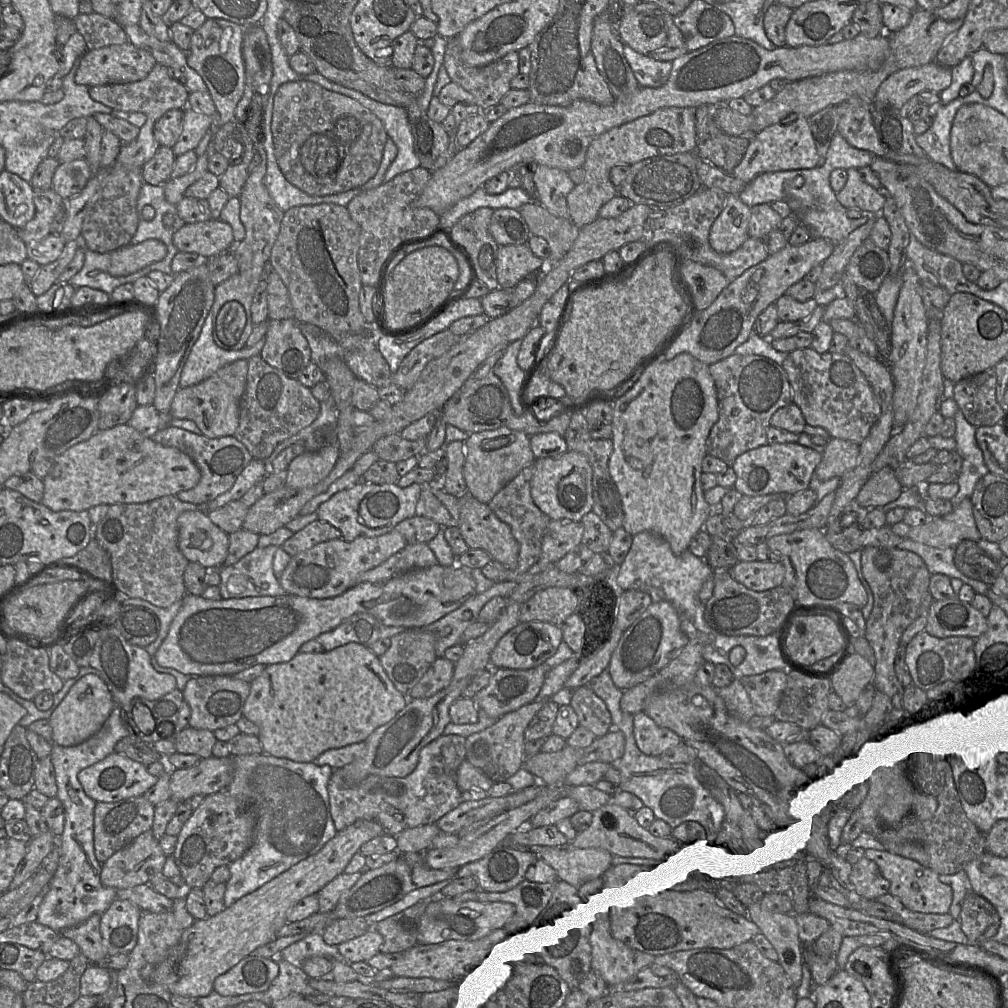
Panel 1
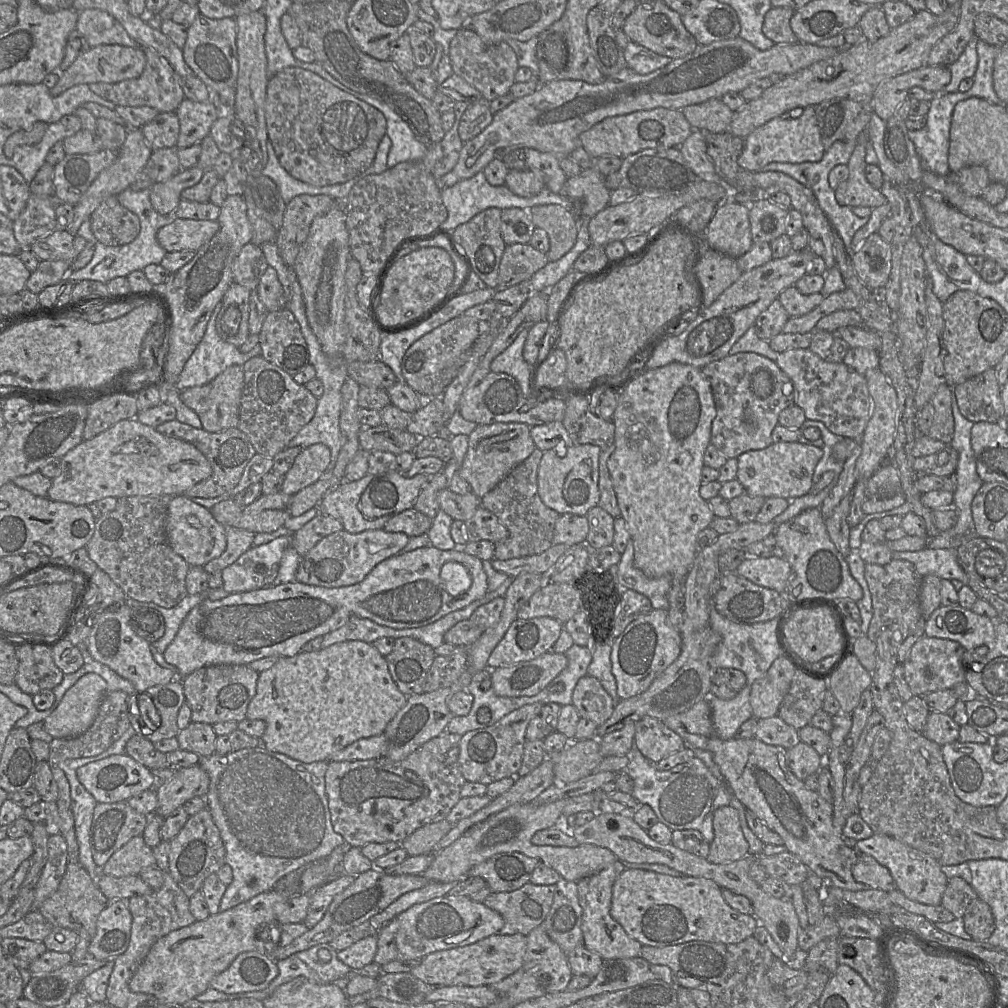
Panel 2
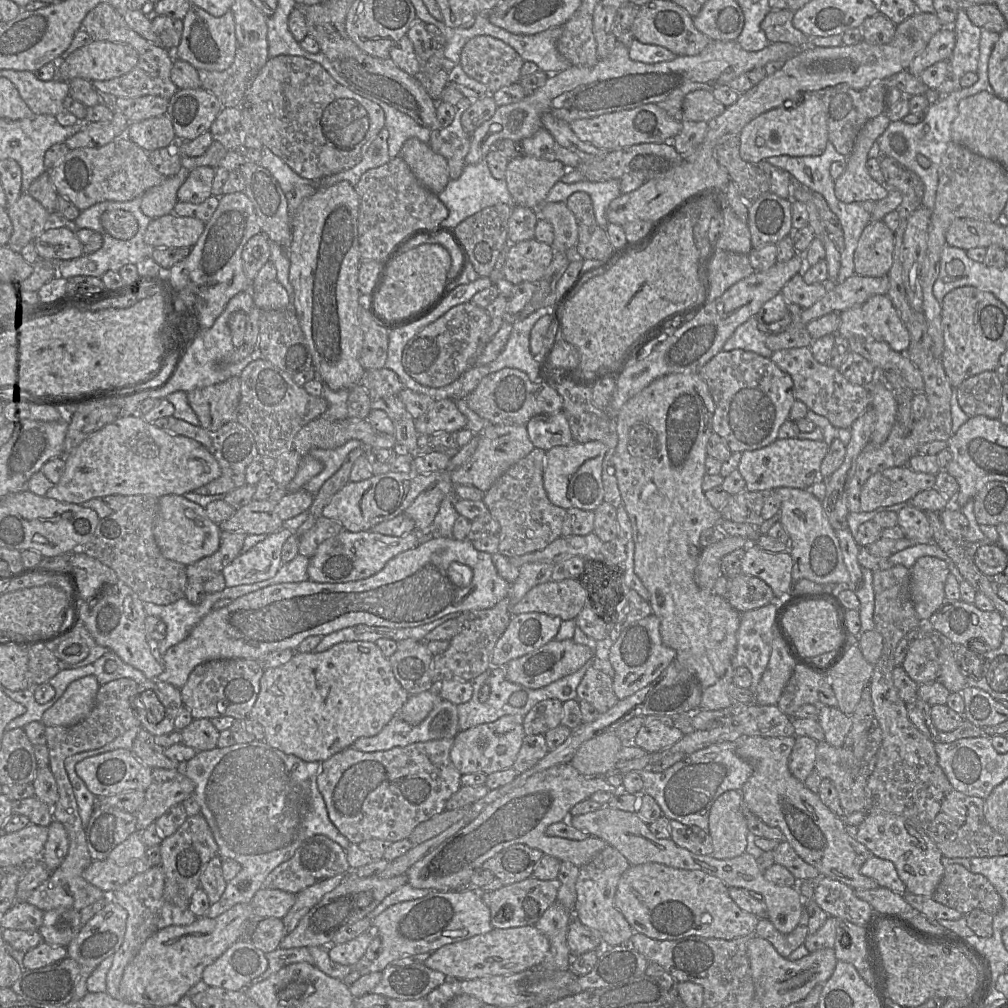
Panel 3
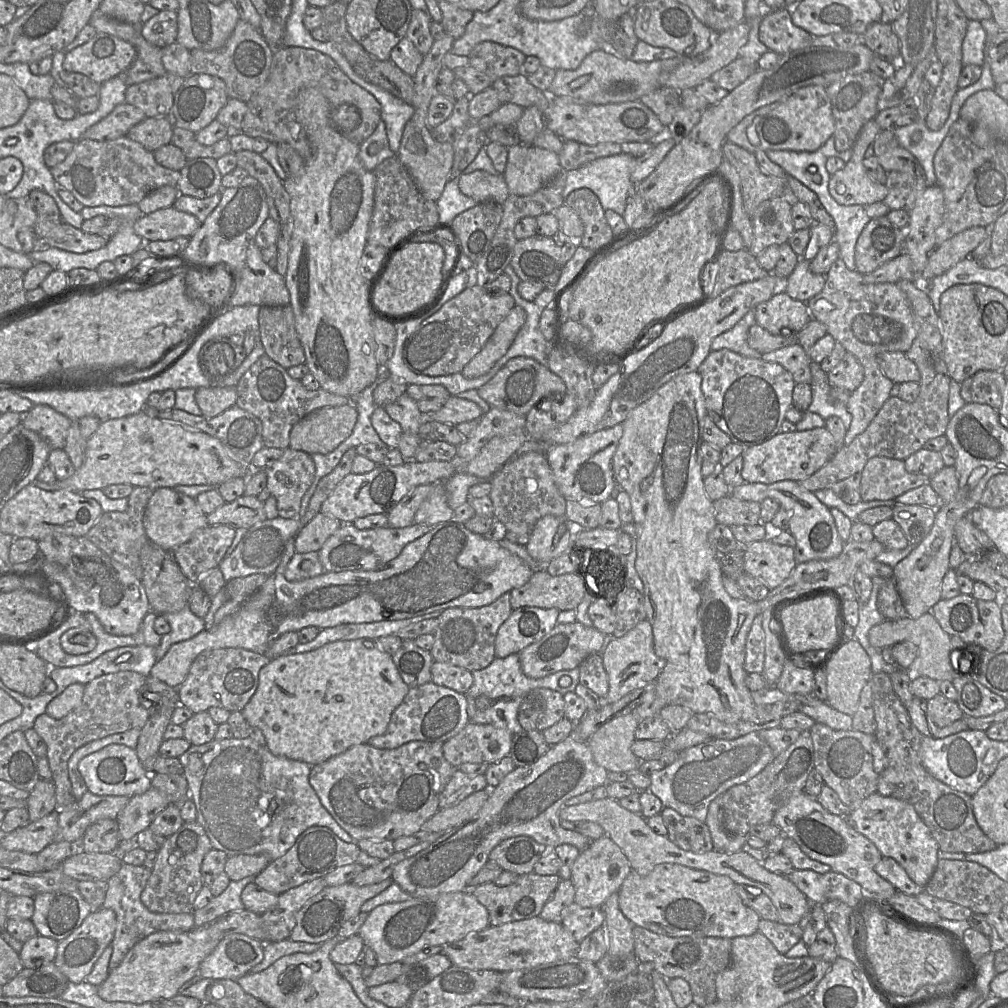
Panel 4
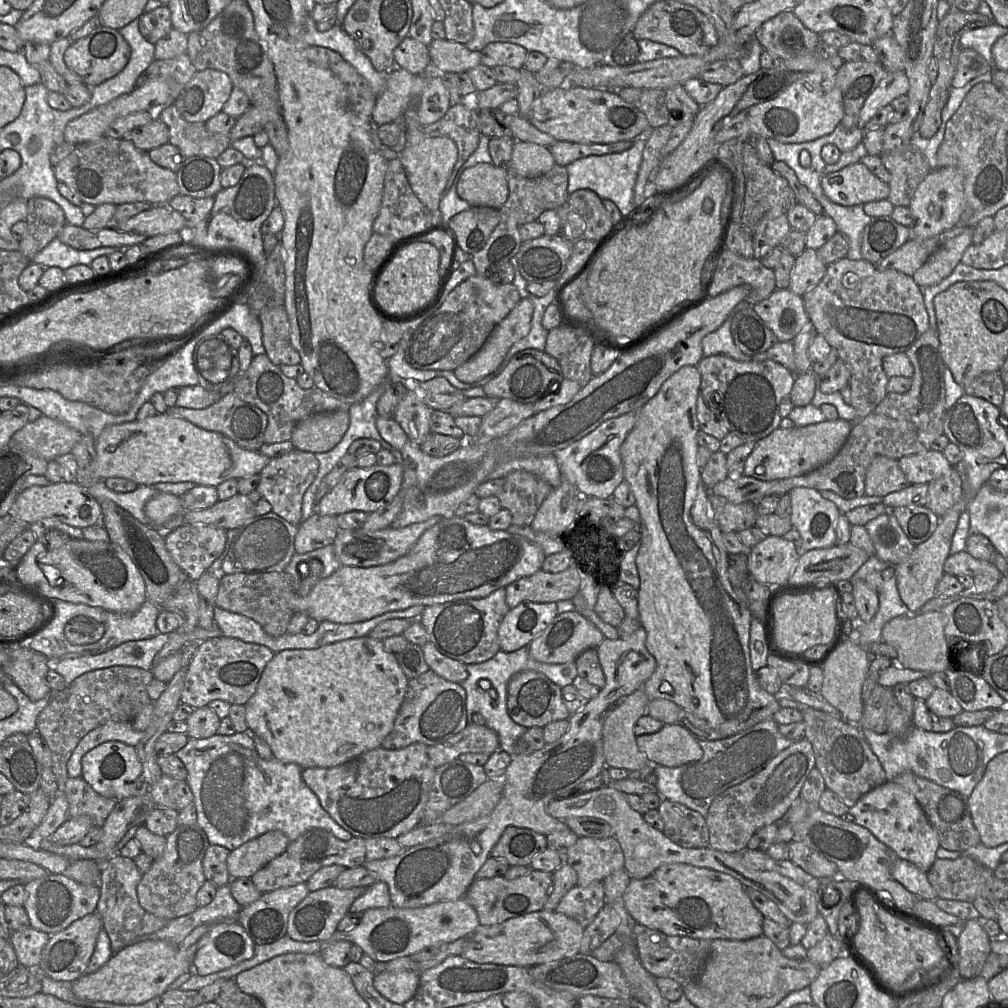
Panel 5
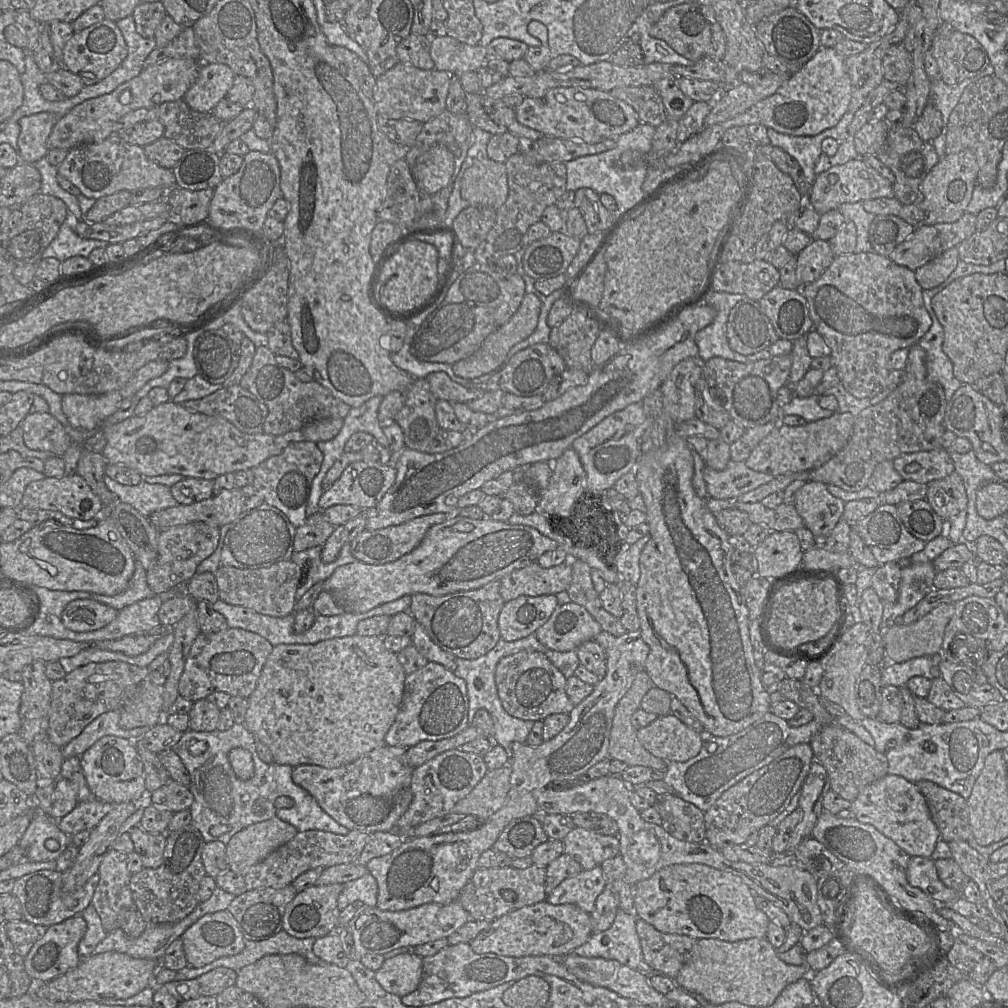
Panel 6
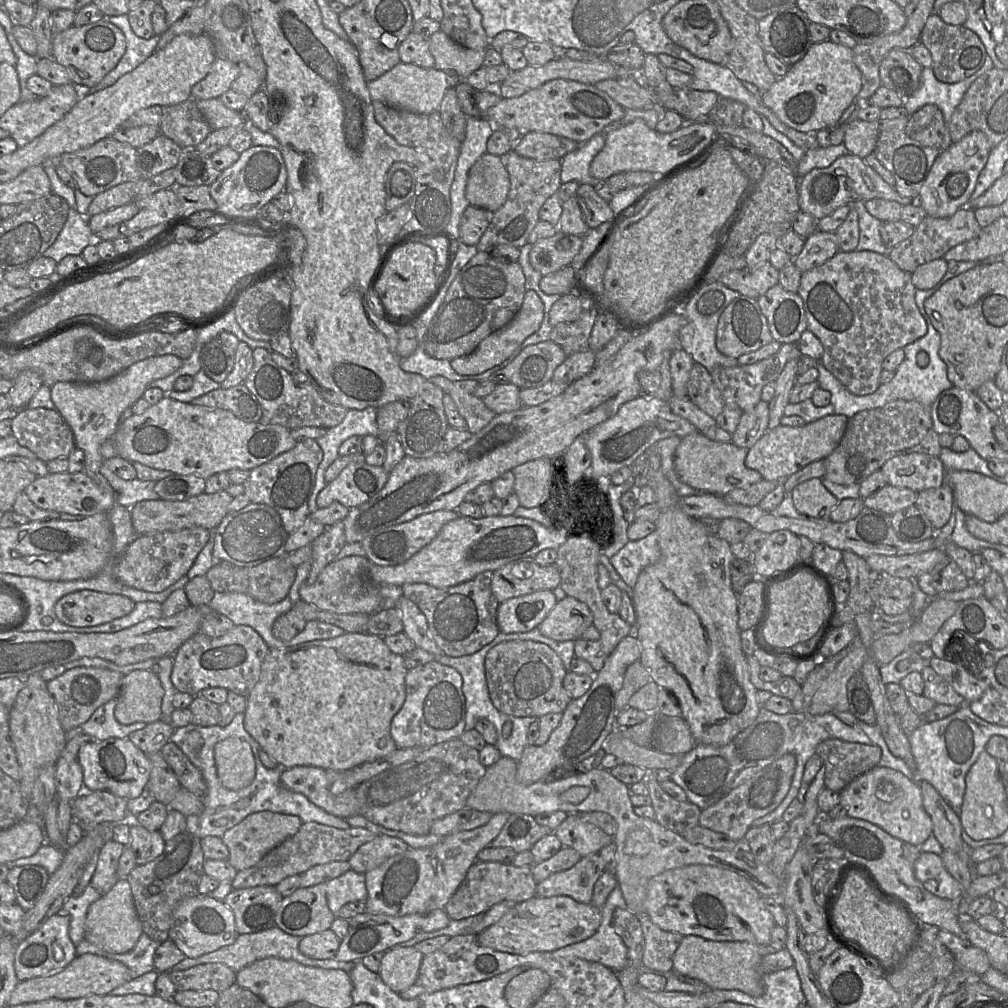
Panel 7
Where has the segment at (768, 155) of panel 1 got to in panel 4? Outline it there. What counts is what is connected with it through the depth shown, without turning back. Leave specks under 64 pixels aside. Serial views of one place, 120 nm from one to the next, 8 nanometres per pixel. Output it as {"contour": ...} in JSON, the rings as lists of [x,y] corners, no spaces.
{"contour":[[[811,85],[747,115],[728,133],[727,141],[753,154],[759,150],[814,152],[833,137],[834,131],[835,121],[826,87]]]}

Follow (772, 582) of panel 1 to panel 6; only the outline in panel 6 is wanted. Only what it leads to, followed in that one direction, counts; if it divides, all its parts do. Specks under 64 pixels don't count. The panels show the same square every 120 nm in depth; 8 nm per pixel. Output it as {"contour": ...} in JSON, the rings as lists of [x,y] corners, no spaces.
{"contour":[[[794,531],[769,532],[766,538],[752,549],[755,575],[767,578],[768,582],[784,579],[796,572],[798,565],[802,563],[803,553]]]}

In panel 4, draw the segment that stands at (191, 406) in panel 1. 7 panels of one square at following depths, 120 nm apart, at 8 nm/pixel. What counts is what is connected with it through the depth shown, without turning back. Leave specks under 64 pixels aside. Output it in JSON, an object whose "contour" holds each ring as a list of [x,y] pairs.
{"contour":[[[236,386],[228,387],[200,387],[195,391],[195,400],[202,415],[206,418],[213,418],[236,405]]]}

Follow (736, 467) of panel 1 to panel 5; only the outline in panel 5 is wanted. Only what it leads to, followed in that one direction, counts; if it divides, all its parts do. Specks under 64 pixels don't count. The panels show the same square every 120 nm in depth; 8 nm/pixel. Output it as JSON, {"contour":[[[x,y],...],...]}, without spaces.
{"contour":[[[840,418],[790,429],[778,427],[768,436],[755,442],[745,461],[743,475],[768,481],[807,474],[830,461],[839,452],[852,428],[852,422]]]}

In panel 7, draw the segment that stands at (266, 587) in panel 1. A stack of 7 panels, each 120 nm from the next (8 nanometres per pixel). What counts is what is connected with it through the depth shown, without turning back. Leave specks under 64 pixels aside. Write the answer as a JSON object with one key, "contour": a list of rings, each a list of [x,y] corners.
{"contour":[[[250,503],[241,510],[229,512],[214,531],[213,557],[239,567],[254,567],[287,554],[285,545],[290,534],[276,510],[265,504]]]}

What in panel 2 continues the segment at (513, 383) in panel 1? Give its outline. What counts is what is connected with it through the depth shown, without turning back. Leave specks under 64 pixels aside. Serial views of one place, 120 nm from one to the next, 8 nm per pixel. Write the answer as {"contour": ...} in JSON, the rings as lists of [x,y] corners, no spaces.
{"contour":[[[529,329],[522,330],[513,343],[491,362],[490,369],[494,373],[512,376],[518,382],[524,396],[531,397],[529,392],[530,364],[523,358],[523,348],[528,333]]]}

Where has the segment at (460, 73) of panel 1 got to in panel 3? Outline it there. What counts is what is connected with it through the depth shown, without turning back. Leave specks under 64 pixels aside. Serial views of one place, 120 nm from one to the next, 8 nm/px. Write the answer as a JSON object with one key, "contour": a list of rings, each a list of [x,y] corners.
{"contour":[[[479,35],[464,45],[459,64],[469,77],[484,84],[489,94],[493,94],[520,80],[523,62],[507,43],[489,35]]]}

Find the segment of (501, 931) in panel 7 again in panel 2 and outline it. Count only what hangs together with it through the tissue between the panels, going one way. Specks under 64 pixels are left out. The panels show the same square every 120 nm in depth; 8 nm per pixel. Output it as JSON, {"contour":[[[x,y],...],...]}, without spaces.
{"contour":[[[494,934],[473,944],[440,950],[423,957],[420,964],[411,970],[418,979],[433,986],[484,986],[493,985],[516,972],[525,960],[527,936],[523,934]]]}

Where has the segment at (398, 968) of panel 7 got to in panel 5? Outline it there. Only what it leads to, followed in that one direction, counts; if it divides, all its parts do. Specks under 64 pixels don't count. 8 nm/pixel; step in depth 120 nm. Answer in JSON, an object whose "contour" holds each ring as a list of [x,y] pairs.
{"contour":[[[416,971],[380,972],[375,975],[373,985],[387,1000],[403,1005],[416,993],[420,973]]]}

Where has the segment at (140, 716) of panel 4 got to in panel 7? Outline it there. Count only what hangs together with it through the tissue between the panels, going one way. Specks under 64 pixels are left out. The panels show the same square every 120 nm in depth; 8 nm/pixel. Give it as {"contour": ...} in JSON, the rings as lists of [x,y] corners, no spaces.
{"contour":[[[75,667],[47,682],[47,689],[55,700],[60,724],[69,731],[85,723],[94,711],[111,699],[116,699],[124,675],[106,668]]]}

